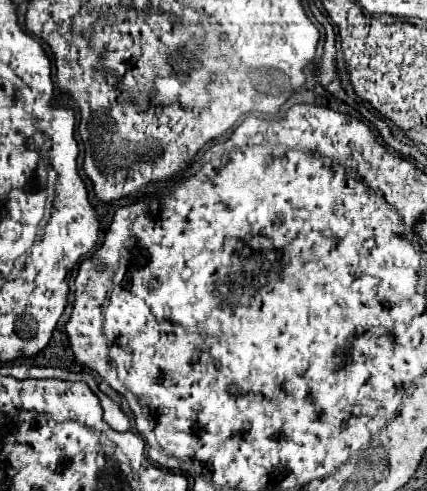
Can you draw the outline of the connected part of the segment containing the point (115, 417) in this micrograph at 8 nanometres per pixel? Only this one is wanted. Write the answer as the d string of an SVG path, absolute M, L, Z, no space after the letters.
M87 374L87 376L83 376L83 380L89 384L89 388L95 392L95 396L97 396L99 402L101 402L103 422L105 422L109 428L117 430L117 432L127 432L127 430L129 430L129 418L123 414L123 410L121 410L111 398L107 398L107 396L97 388L97 382L95 382L93 376Z

